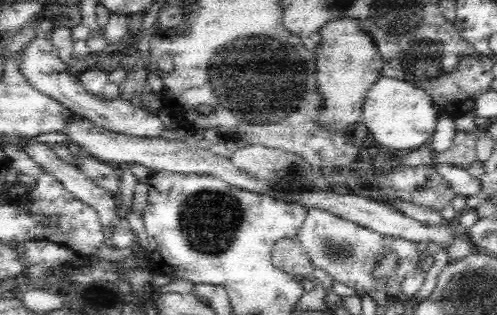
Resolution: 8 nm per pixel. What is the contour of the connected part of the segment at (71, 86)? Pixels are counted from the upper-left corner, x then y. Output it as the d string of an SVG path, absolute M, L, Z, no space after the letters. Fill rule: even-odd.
M38 36L32 38L26 48L21 51L19 56L19 69L24 77L24 80L33 86L37 91L42 92L46 96L53 98L62 106L70 110L70 112L86 117L92 123L101 126L102 128L132 135L138 137L158 137L158 138L173 138L173 132L167 132L167 125L157 116L156 113L151 113L148 110L140 108L137 103L128 103L124 100L114 99L111 101L102 100L97 96L92 96L84 90L80 79L76 79L64 66L57 57L52 40L47 40Z

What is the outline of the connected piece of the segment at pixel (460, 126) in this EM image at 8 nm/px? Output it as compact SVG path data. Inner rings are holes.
M470 110L458 116L456 134L452 146L446 152L434 156L434 162L450 164L458 168L468 169L476 162L476 146L478 146L478 132L481 128L474 123L476 115Z

